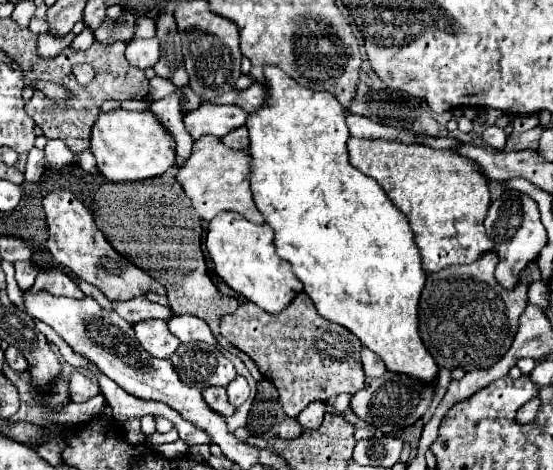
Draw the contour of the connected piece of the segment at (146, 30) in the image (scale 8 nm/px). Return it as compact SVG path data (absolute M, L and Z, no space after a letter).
M139 17L135 25L135 37L155 37L155 21L149 17Z

